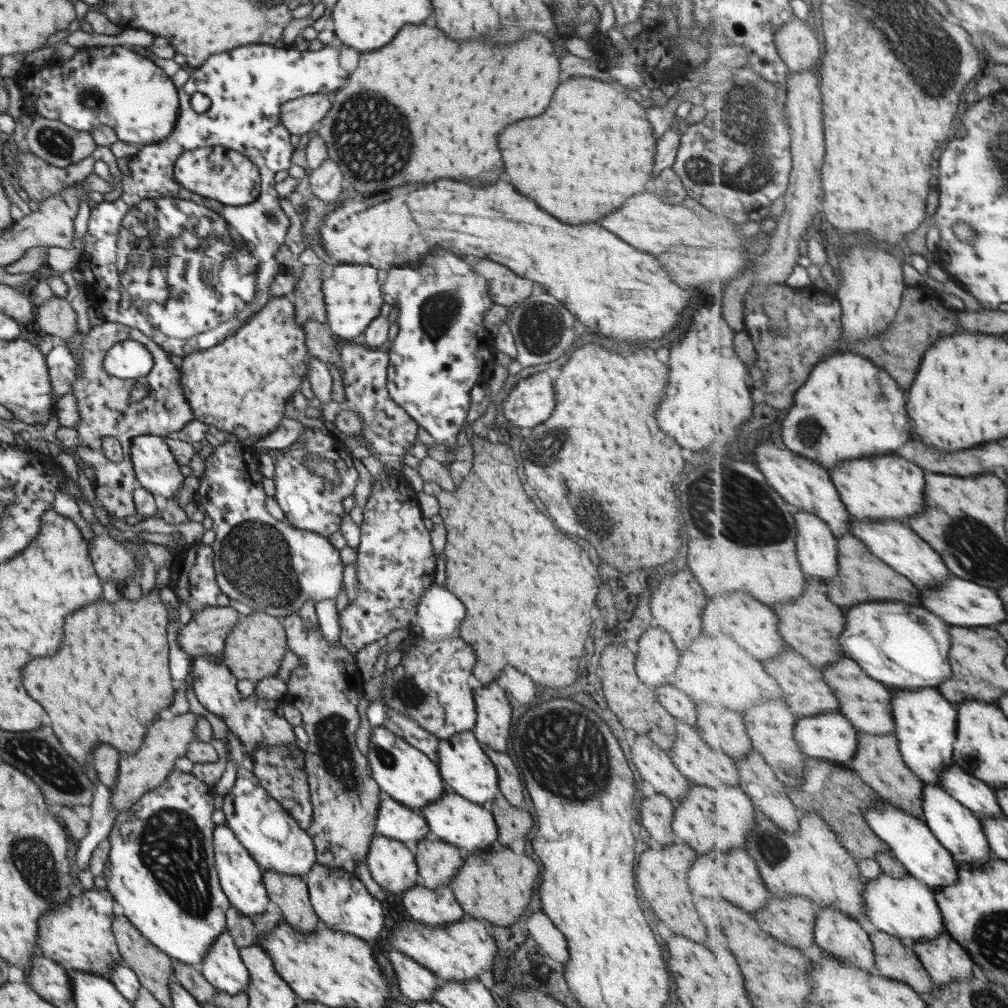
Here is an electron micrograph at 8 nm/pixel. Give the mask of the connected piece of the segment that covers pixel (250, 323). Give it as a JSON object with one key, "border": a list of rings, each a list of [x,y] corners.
{"border":[[[269,296],[261,310],[245,320],[245,324],[227,336],[221,344],[181,357],[179,383],[183,387],[183,396],[189,403],[193,418],[205,425],[215,426],[220,434],[227,432],[239,440],[247,440],[253,436],[269,435],[279,426],[279,420],[284,418],[283,408],[287,398],[292,398],[293,392],[299,390],[299,384],[305,378],[310,355],[305,348],[305,335],[301,331],[301,325],[295,323],[291,298]]]}

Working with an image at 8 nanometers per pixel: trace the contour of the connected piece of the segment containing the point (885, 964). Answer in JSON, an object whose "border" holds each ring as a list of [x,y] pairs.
{"border":[[[879,930],[870,936],[876,952],[879,974],[905,982],[924,996],[929,995],[935,982],[911,943]]]}

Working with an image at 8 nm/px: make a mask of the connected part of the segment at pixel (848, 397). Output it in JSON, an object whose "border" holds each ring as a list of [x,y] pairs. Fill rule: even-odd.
{"border":[[[844,348],[813,368],[809,380],[796,392],[796,403],[782,422],[781,436],[789,450],[829,471],[849,460],[899,454],[911,440],[907,410],[907,392],[885,368]]]}

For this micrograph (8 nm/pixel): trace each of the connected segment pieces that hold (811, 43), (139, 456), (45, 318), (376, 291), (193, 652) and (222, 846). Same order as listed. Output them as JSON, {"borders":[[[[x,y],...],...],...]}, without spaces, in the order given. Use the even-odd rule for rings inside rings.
{"borders":[[[[795,18],[783,26],[775,36],[781,59],[791,73],[813,70],[821,63],[821,42],[811,19]]],[[[135,436],[129,440],[129,456],[140,487],[152,496],[167,500],[180,491],[184,476],[164,439],[161,436]]],[[[53,296],[47,300],[34,299],[37,313],[34,320],[41,334],[52,335],[56,342],[65,342],[77,334],[75,312],[65,298]]],[[[340,264],[333,266],[321,282],[325,322],[333,336],[342,340],[358,340],[365,327],[379,315],[383,302],[380,290],[380,273],[369,264]]],[[[229,605],[205,606],[197,610],[177,631],[177,646],[190,658],[213,656],[223,650],[224,638],[240,620],[240,614]]],[[[225,825],[213,827],[213,864],[217,871],[221,890],[232,908],[249,918],[265,912],[265,906],[267,906],[269,899],[261,880],[261,868],[241,846],[237,837],[233,835],[233,831]]]]}

